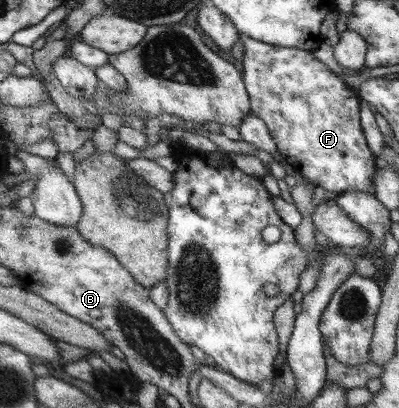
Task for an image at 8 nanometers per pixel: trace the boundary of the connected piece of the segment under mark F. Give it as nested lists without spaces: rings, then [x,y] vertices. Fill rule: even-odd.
[[[241,37],[245,56],[242,58],[246,90],[249,91],[251,109],[269,129],[277,144],[278,152],[285,157],[305,181],[329,192],[361,191],[375,194],[374,178],[377,173],[375,155],[365,143],[360,125],[359,95],[348,87],[325,63],[314,57],[311,50],[283,48],[257,41],[252,37]]]

